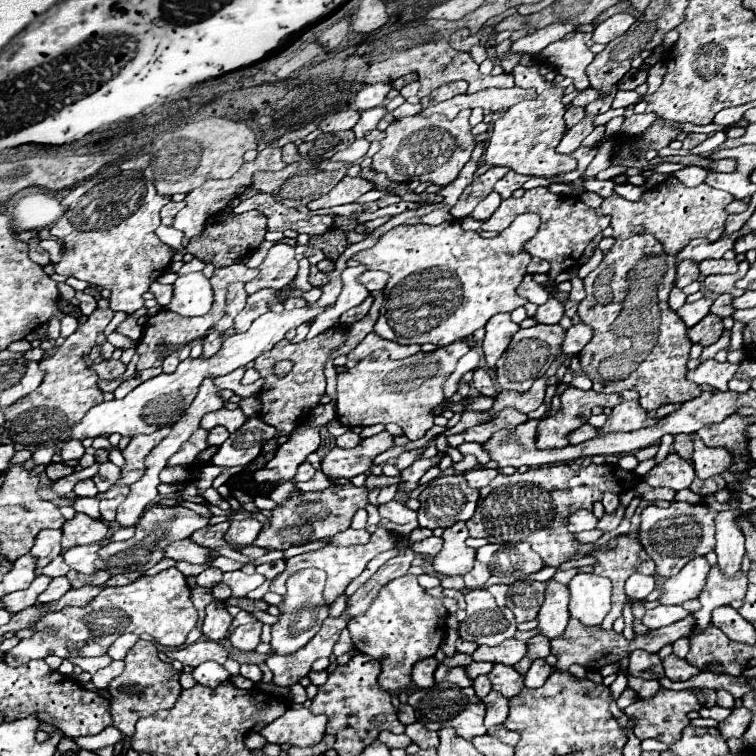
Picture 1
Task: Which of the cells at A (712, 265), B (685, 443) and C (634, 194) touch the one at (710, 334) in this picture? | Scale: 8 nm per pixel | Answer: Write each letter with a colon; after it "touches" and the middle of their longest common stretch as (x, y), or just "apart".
A: apart
B: apart
C: apart

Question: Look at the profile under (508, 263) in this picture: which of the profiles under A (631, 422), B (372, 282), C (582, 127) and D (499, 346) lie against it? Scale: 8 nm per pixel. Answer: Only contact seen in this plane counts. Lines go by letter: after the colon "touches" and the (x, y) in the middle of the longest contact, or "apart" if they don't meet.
A: apart
B: touches (386, 272)
C: apart
D: touches (495, 314)

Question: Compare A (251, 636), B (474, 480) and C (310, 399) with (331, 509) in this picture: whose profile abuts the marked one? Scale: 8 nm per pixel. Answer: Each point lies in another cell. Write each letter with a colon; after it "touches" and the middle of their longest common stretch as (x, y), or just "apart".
A: apart
B: apart
C: apart

